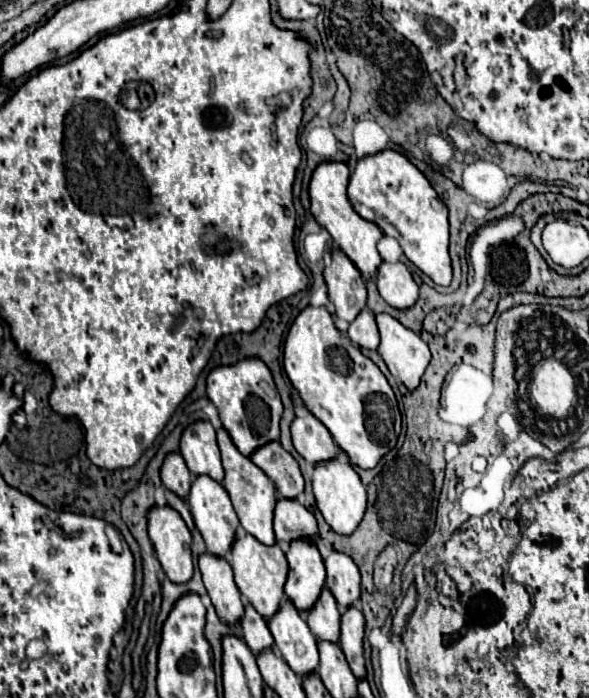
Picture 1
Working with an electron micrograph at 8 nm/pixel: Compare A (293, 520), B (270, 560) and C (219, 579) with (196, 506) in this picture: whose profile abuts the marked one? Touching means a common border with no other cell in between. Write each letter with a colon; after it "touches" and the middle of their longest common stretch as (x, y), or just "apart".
A: apart
B: touches (232, 543)
C: touches (215, 554)

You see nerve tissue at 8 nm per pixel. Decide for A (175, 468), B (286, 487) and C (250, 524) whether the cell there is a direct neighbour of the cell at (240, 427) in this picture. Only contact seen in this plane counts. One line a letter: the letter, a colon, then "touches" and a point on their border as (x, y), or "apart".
A: apart
B: touches (263, 445)
C: touches (234, 443)

